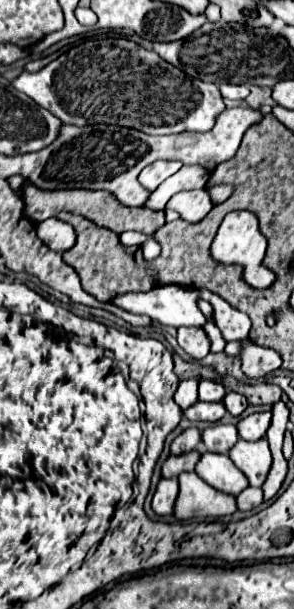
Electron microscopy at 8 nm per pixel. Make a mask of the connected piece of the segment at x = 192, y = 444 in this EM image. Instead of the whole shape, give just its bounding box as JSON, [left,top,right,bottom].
[170,427,200,455]

